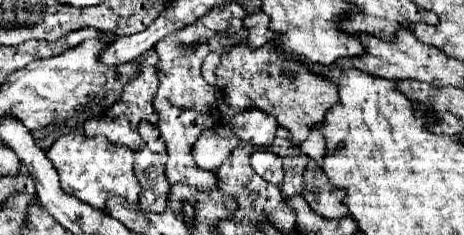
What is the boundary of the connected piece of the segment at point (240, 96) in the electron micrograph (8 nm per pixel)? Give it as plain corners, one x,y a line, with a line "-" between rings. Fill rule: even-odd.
241,41
229,53
221,57
221,65
217,69
217,109
221,121
227,123
231,117
245,109
261,109
277,119
277,125
291,133
293,145
301,145
307,139
307,129
317,125
325,113
337,101
337,85
333,85
325,77
317,77
315,73
303,69
295,71
295,77
285,77
287,67
283,67
283,57
273,53
273,45
265,45
261,49
249,49
247,41

